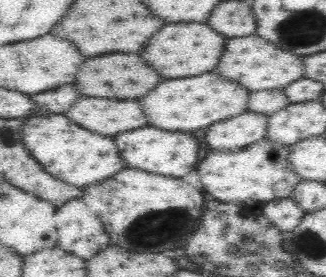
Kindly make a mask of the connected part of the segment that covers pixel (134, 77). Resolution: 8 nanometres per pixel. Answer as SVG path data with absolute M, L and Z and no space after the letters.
M111 53L103 57L93 57L85 61L77 73L75 89L79 95L85 97L107 97L107 99L139 99L147 95L163 77L159 77L151 67L143 63L137 55L125 55L125 53Z

